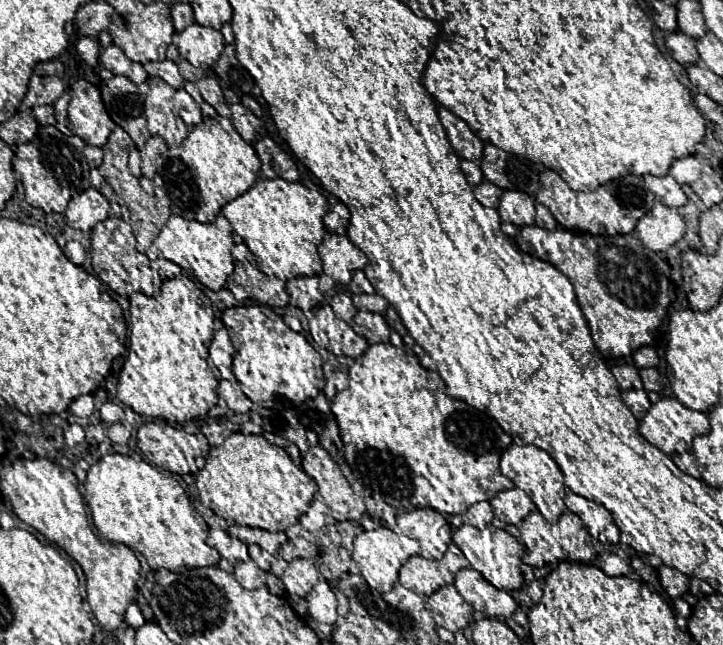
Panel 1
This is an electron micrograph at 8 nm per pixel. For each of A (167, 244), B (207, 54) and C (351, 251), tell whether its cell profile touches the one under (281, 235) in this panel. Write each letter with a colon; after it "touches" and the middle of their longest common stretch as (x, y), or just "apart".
A: touches (228, 223)
B: apart
C: touches (318, 252)

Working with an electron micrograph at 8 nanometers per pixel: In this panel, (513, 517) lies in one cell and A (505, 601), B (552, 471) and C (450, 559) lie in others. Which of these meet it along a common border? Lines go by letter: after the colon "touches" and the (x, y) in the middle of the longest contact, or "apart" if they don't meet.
A: apart
B: touches (527, 495)
C: apart

